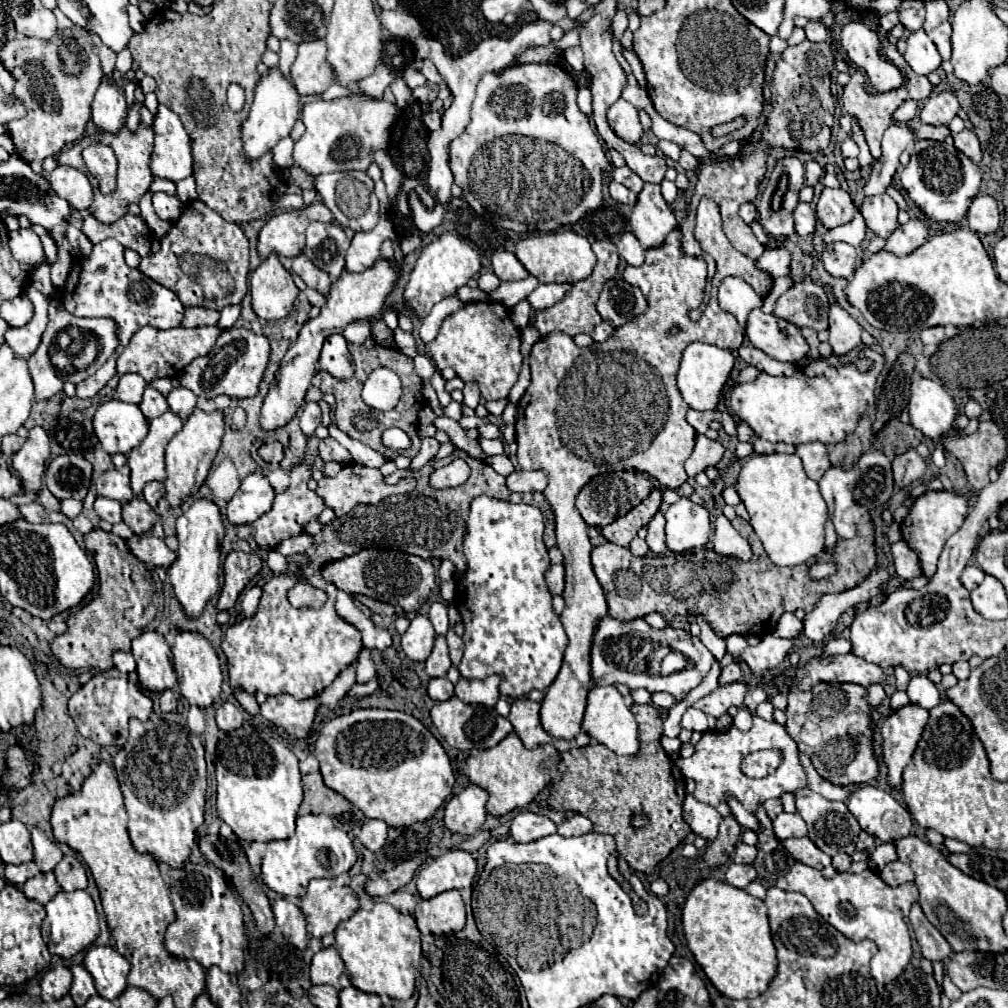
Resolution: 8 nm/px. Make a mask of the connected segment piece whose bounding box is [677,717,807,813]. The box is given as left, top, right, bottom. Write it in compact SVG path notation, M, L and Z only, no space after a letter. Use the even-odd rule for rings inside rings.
M753 717L753 729L747 733L741 733L734 726L729 731L703 733L701 741L695 745L693 757L679 759L677 767L683 771L685 777L691 777L697 783L697 789L693 795L699 801L715 807L719 801L723 801L731 793L751 813L757 811L757 803L763 803L765 799L771 799L771 797L781 797L783 793L789 793L789 791L795 791L795 789L801 789L807 785L807 773L805 773L803 765L799 763L799 749L793 743L793 739L787 735L785 727L771 723L771 721L763 721L759 717ZM759 749L781 749L785 757L775 773L771 773L763 779L749 779L747 775L741 773L739 765L745 755L749 755L751 751L759 751Z

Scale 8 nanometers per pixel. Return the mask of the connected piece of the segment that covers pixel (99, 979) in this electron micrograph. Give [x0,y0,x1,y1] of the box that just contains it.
[83,945,129,1001]

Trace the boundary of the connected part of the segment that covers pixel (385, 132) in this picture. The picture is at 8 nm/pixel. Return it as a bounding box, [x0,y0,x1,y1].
[295,91,399,173]

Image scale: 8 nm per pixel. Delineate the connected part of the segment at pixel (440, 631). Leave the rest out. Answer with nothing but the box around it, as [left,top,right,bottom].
[429,601,449,635]

